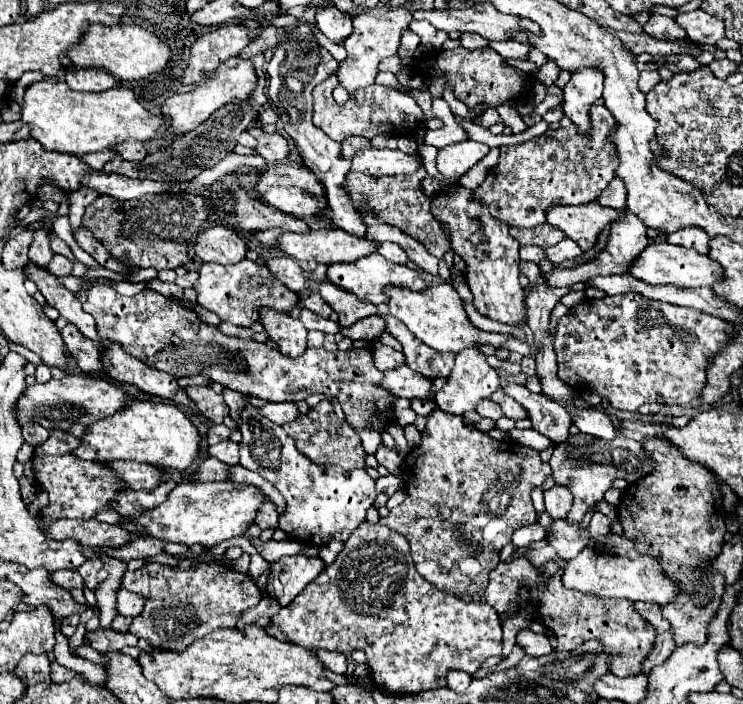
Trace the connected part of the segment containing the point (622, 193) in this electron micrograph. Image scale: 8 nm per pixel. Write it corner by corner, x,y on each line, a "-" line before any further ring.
618,179
610,181
610,185
600,193
600,197
598,197
596,201
598,201
598,205
602,205
602,207
626,209
626,189
624,189
622,181
618,181

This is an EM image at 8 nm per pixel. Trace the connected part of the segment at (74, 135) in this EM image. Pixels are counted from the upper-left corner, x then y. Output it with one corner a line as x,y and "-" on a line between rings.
48,79
36,81
26,87
24,99
20,103
20,121
30,127
30,137
34,141
40,141
48,151
66,153
66,155
106,151
112,145
126,139
148,141
154,139
156,129
162,125
162,119
148,113
128,87
112,87
102,93
82,93
82,91
72,91
64,81
48,81

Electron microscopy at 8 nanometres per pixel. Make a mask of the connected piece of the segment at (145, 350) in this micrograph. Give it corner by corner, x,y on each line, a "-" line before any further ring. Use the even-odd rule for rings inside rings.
92,285
88,289
88,301
82,307
94,317
98,337
122,345
126,353
148,367
170,373
176,379
200,373
244,397
258,397
272,403
300,401
322,393
338,399
354,429
370,427
382,433
392,419
394,397
376,385
382,373
374,367
370,349
334,353
326,349
306,349
302,357
292,359
266,343
224,335
218,327
204,323
196,311
178,303
178,299
162,297
152,289
144,289
134,297
124,297
108,285

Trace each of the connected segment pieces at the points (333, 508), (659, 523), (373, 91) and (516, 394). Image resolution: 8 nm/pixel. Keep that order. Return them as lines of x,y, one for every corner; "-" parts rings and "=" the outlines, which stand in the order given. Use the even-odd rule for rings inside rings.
246,405
240,423
240,465
260,473
286,499
286,509
278,517
278,529
302,545
324,547
330,541
346,541
366,519
368,507
376,499
374,479
364,469
338,469
336,465
314,465
304,457
280,425
260,417
258,409
=
646,439
644,451
654,459
654,473
634,481
624,489
618,505
618,521
624,525
624,535
642,541
646,553
652,553
662,565
662,573
678,581
678,597
670,605
662,605
662,615
670,621
676,645
694,643
704,645
708,639
708,625
720,607
724,593
724,577
714,571
710,561
724,545
726,521
722,507
722,493
718,481
708,469
684,459
666,439
=
333,73
326,81
318,83
314,87
314,125
322,129
330,139
344,141
350,135
362,135
366,139
372,139
382,133
390,135
414,135
420,127
424,127
424,113
418,107
418,103
412,99
410,93
404,93
400,89
372,84
365,88
357,89
350,95
350,99
344,105
338,105
332,99
332,92
338,85
336,74
=
506,385
504,393
516,399
528,413
528,419
532,421
532,429
546,435
552,443
564,443
570,439
570,415
568,411
558,405
556,401
550,401
544,395
530,393
524,385

